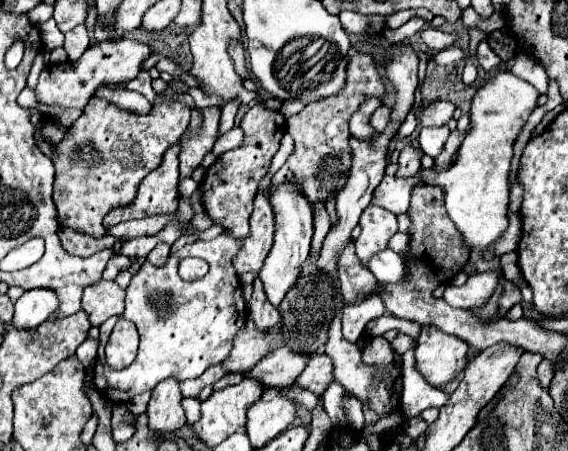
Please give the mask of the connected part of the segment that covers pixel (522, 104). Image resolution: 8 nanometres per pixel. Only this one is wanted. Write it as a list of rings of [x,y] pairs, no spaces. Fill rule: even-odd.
[[[501,71],[493,77],[493,81],[489,81],[485,87],[481,87],[471,103],[471,133],[465,137],[459,153],[457,163],[449,169],[449,171],[435,171],[431,175],[431,169],[419,169],[419,177],[423,183],[429,185],[439,185],[445,191],[445,207],[449,217],[453,219],[453,223],[457,225],[457,229],[461,231],[465,243],[469,243],[471,249],[471,257],[469,263],[477,267],[479,273],[487,271],[487,269],[499,269],[499,259],[491,259],[485,261],[483,259],[483,251],[495,243],[495,239],[499,239],[499,235],[505,231],[507,227],[507,203],[509,203],[509,165],[511,165],[511,157],[513,157],[513,143],[517,139],[517,135],[521,133],[527,117],[531,115],[531,111],[537,107],[537,97],[539,93],[535,91],[533,85],[529,85],[527,81],[511,75],[511,71]]]

